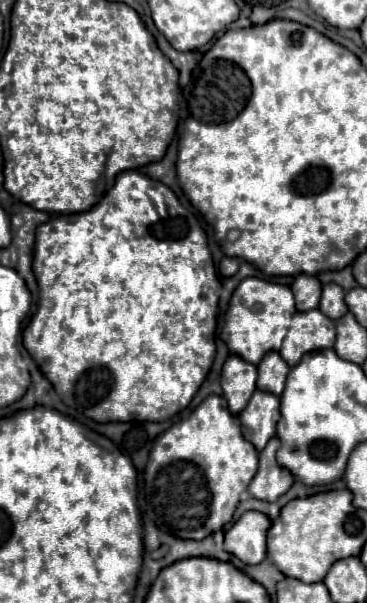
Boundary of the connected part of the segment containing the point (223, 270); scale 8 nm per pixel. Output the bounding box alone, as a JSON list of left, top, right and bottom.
[220,257,238,277]

